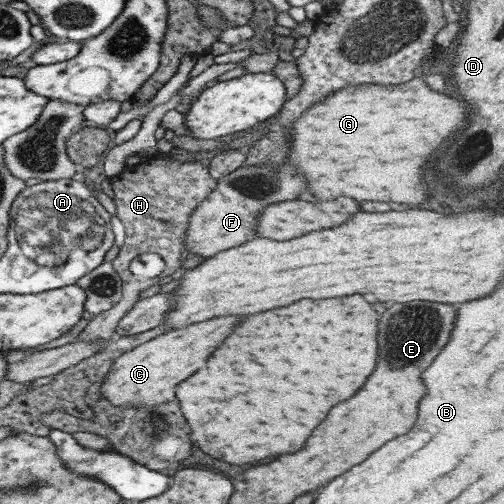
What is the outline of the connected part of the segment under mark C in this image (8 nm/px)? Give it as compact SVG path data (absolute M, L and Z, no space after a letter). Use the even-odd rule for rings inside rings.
M217 316L197 324L185 325L179 329L169 329L163 334L135 346L118 356L111 364L109 372L103 376L100 396L106 398L112 406L130 405L157 406L173 398L177 382L189 378L199 370L207 356L221 344L223 338L241 322L241 316Z

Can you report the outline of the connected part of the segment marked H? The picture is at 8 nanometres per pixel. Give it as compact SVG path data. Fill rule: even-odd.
M161 153L150 159L143 158L141 163L124 168L118 176L111 179L116 217L121 221L125 233L123 244L110 262L113 271L122 281L121 298L110 309L96 314L89 320L76 340L101 344L110 340L114 337L119 318L123 318L125 312L129 312L129 308L138 302L139 294L149 286L157 284L161 276L175 272L186 261L186 257L191 255L185 249L185 239L183 239L187 230L187 220L197 203L207 198L215 189L216 180L209 176L207 167L202 166L200 162L178 163L177 160L183 160L183 158L175 156L172 159L167 153ZM144 252L159 254L165 263L161 276L142 279L129 274L128 262Z

